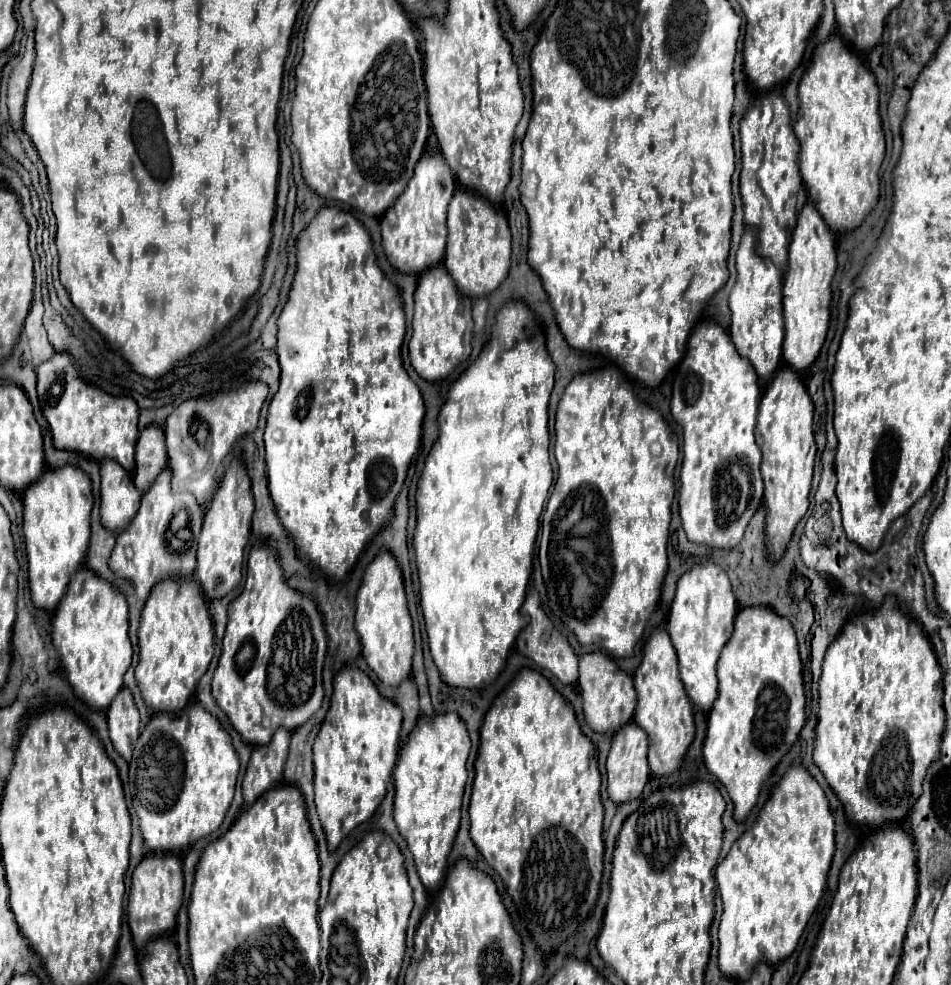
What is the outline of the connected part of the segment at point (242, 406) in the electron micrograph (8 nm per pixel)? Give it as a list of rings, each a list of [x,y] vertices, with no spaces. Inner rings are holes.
[[[248,382],[228,394],[220,394],[210,400],[200,400],[200,398],[186,400],[168,416],[164,424],[164,436],[166,436],[168,458],[170,458],[168,462],[174,472],[174,478],[172,478],[174,492],[190,492],[196,496],[196,500],[202,506],[210,502],[214,486],[216,486],[216,468],[220,466],[224,456],[230,452],[238,436],[254,432],[258,424],[258,414],[266,396],[268,396],[268,386],[264,382]],[[194,418],[206,422],[208,438],[204,444],[196,442],[192,434]]]

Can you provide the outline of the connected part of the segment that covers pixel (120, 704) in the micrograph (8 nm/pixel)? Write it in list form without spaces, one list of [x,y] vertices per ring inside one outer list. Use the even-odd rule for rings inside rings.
[[[122,688],[118,692],[118,698],[114,698],[114,702],[110,704],[110,710],[106,710],[106,716],[108,716],[110,740],[116,752],[124,760],[130,760],[134,742],[140,734],[140,718],[138,718],[138,708],[128,688]]]

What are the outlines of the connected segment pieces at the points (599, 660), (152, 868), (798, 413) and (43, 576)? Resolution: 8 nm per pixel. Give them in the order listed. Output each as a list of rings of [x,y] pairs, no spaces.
[[[602,652],[580,656],[578,688],[584,700],[586,722],[594,732],[616,732],[620,726],[632,720],[634,706],[636,706],[636,692],[634,692],[632,678]]]
[[[154,854],[142,858],[142,862],[132,872],[132,884],[128,894],[128,926],[138,950],[142,950],[152,936],[174,930],[176,914],[182,904],[182,894],[184,894],[182,862],[176,854]]]
[[[780,368],[760,400],[756,424],[756,444],[762,450],[766,538],[772,560],[782,556],[796,524],[808,510],[808,494],[816,456],[812,416],[814,404],[804,384],[798,380],[798,374],[794,374],[790,368]]]
[[[76,466],[46,470],[38,482],[24,490],[24,542],[28,556],[28,582],[32,600],[38,608],[54,610],[66,586],[86,558],[90,540],[90,512],[94,496],[90,476]]]

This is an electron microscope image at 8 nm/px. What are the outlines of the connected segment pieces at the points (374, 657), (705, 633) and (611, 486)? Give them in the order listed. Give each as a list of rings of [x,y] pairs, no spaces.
[[[380,550],[364,570],[362,584],[356,592],[354,624],[362,642],[362,656],[382,684],[398,686],[404,678],[410,676],[414,654],[412,620],[406,608],[402,572],[390,550]]]
[[[708,562],[702,566],[694,566],[692,570],[680,576],[676,596],[670,608],[668,634],[678,654],[680,678],[696,710],[708,712],[714,700],[718,698],[716,662],[726,640],[732,636],[732,622],[736,612],[738,604],[732,594],[730,580],[720,566]]]
[[[608,366],[602,370],[592,370],[574,376],[574,380],[566,386],[560,404],[558,404],[558,414],[556,414],[556,446],[554,446],[554,456],[558,462],[558,478],[554,482],[554,490],[548,498],[546,512],[542,516],[542,534],[540,534],[540,566],[542,566],[542,576],[550,600],[550,608],[554,614],[564,622],[564,626],[574,632],[578,642],[582,646],[596,646],[604,648],[614,656],[630,656],[634,652],[636,642],[640,640],[644,632],[644,624],[648,616],[652,614],[658,598],[660,598],[660,586],[668,568],[668,554],[666,554],[666,544],[668,544],[668,524],[670,524],[670,506],[674,498],[674,468],[678,462],[678,442],[670,442],[670,428],[664,422],[662,414],[646,406],[638,400],[634,394],[632,384],[626,380],[626,376],[620,372],[616,366]]]

